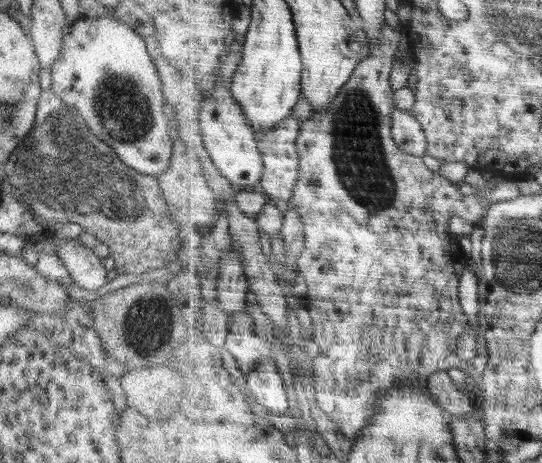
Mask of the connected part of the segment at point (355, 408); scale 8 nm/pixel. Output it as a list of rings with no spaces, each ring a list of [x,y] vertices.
[[[384,25],[381,40],[383,45],[381,47],[373,47],[370,42],[371,55],[369,59],[362,61],[361,65],[356,69],[352,80],[336,97],[335,105],[331,108],[331,111],[326,114],[313,113],[312,117],[301,125],[302,131],[298,140],[300,177],[297,187],[294,189],[294,196],[289,201],[290,209],[296,209],[304,217],[304,223],[306,223],[307,243],[302,257],[298,259],[298,271],[302,273],[308,285],[307,295],[303,298],[303,305],[310,311],[313,318],[313,340],[319,347],[318,355],[311,358],[311,363],[316,367],[316,373],[314,373],[316,377],[312,381],[316,391],[314,398],[317,405],[328,414],[332,421],[337,423],[341,433],[349,437],[353,444],[363,436],[363,430],[368,427],[372,417],[378,415],[378,407],[386,399],[388,393],[392,393],[396,387],[402,387],[402,385],[408,387],[412,383],[414,383],[416,389],[429,387],[430,376],[442,370],[448,371],[452,368],[465,370],[474,379],[475,395],[480,402],[480,410],[486,409],[482,378],[484,378],[484,372],[486,372],[490,357],[487,338],[480,331],[480,350],[478,350],[478,356],[473,360],[462,360],[458,356],[459,338],[464,333],[467,333],[467,330],[473,329],[472,324],[470,324],[470,318],[464,313],[463,302],[461,301],[461,279],[466,265],[470,263],[470,256],[460,248],[459,238],[451,233],[450,223],[453,217],[464,217],[473,224],[481,223],[494,203],[483,193],[465,195],[462,192],[460,183],[449,181],[444,176],[434,173],[424,163],[422,157],[413,156],[396,143],[393,136],[394,117],[397,111],[396,91],[391,83],[391,74],[395,65],[395,56],[399,51],[400,41],[402,41],[402,31],[398,32],[396,28]]]

